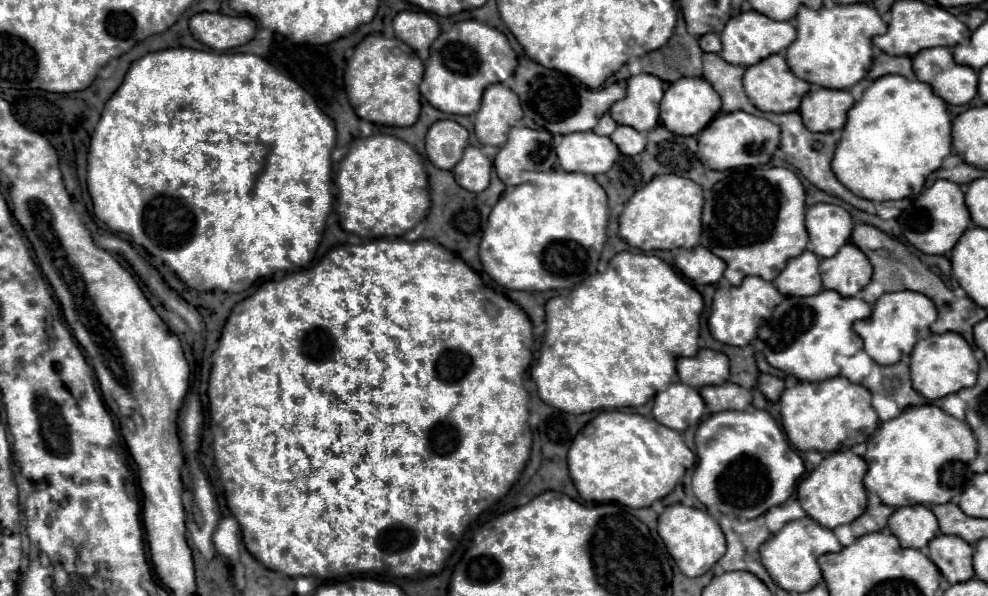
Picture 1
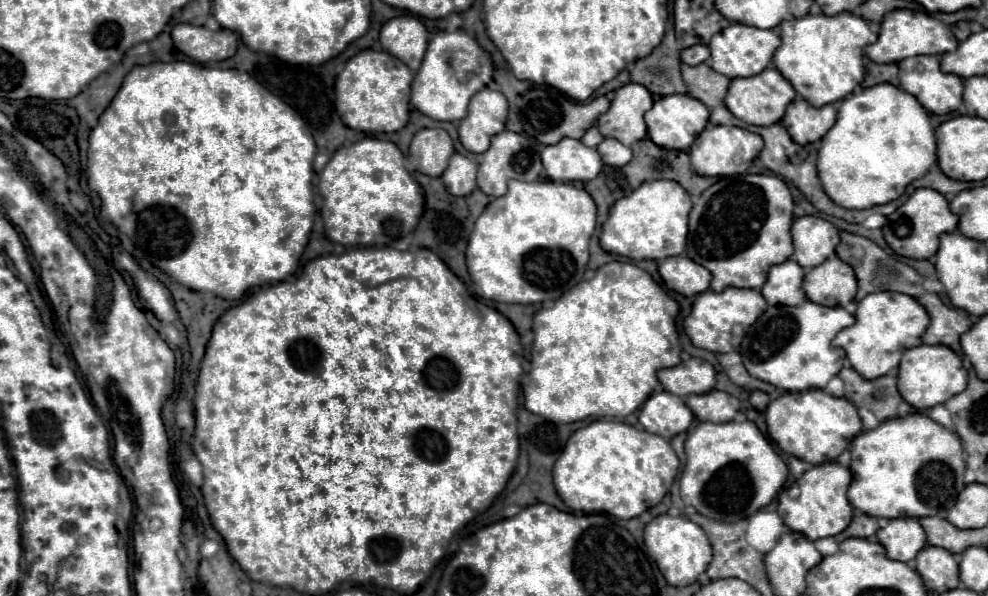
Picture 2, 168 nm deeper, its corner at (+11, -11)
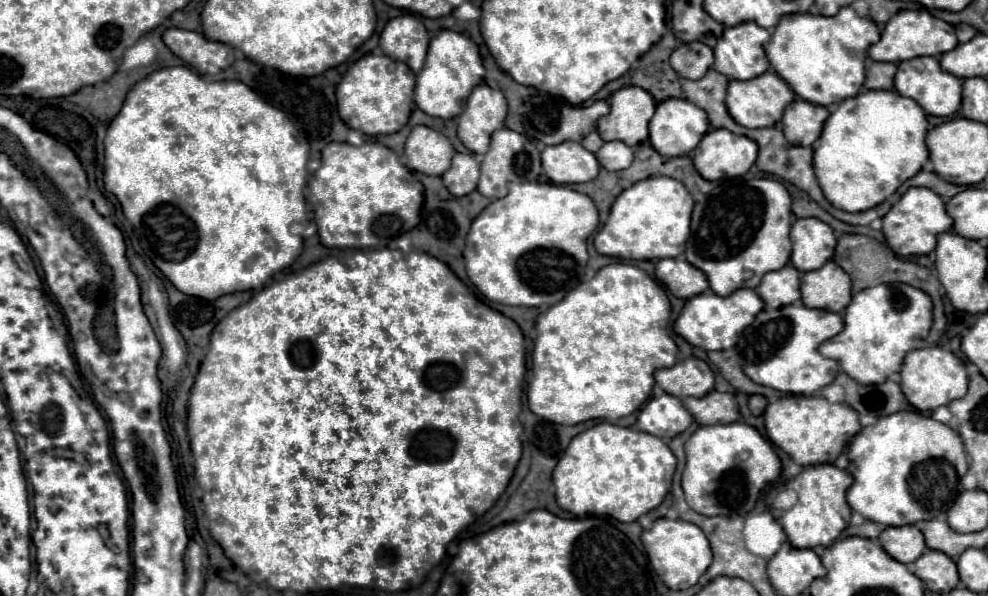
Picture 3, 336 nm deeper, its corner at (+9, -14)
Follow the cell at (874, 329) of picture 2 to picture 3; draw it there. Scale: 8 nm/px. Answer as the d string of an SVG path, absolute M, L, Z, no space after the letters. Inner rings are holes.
M900 282L878 284L878 286L864 288L852 296L850 304L844 310L844 330L834 338L822 342L818 346L818 352L826 358L836 360L842 370L858 384L874 386L874 384L882 384L888 378L888 374L900 372L902 358L906 356L906 352L928 346L926 336L930 332L930 326L932 326L932 300L924 290L918 290L910 284L900 284Z

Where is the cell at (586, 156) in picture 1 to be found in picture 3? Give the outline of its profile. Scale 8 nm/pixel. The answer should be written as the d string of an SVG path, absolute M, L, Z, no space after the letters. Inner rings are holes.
M562 142L542 150L542 168L556 184L588 182L598 176L598 160L578 142Z

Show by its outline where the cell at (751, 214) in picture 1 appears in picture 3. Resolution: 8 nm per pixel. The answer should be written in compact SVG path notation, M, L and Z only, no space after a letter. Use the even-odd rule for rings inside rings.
M770 178L722 180L692 212L692 232L686 242L686 260L702 270L718 296L746 286L756 288L770 270L780 270L790 260L790 194Z

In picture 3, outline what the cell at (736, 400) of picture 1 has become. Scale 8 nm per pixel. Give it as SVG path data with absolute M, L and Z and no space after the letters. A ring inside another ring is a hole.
M708 392L702 398L684 398L690 414L698 424L730 424L740 418L738 404L728 392Z

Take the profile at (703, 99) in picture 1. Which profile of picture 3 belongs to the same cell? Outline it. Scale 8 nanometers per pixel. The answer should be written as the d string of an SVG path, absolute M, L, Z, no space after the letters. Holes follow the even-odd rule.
M668 98L656 106L656 114L650 120L650 142L660 156L676 158L692 152L702 136L708 132L706 112L682 98Z

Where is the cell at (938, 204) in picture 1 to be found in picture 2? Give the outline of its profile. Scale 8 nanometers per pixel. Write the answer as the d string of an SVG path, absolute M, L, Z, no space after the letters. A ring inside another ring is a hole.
M916 189L910 199L898 207L892 215L886 217L886 225L882 227L886 243L894 253L910 259L930 259L936 255L942 233L952 233L958 227L958 217L950 211L948 201L942 193L934 189Z

